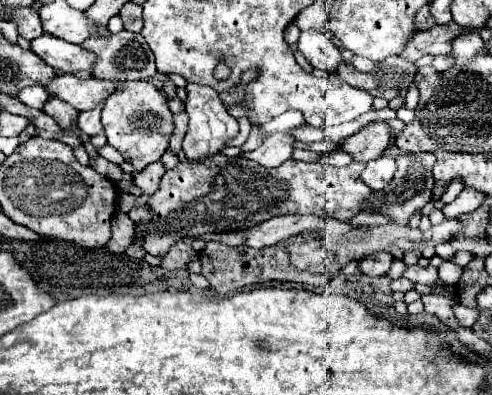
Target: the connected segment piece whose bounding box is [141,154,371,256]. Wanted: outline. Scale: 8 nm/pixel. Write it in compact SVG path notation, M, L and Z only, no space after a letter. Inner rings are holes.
M213 154L203 160L183 160L173 170L165 172L161 188L151 196L149 204L153 206L153 220L141 224L145 228L143 248L153 254L165 254L175 242L191 236L197 238L205 232L231 232L255 226L273 216L281 214L315 214L315 216L333 216L337 220L347 220L359 212L359 206L371 196L371 188L361 180L361 170L365 164L351 162L345 168L325 168L319 162L299 162L287 160L277 168L263 168L247 158L227 158L223 154Z

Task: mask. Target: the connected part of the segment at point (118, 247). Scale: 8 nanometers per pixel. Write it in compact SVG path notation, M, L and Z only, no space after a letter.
M119 212L115 218L113 218L113 236L111 236L111 242L107 244L107 248L111 252L125 252L135 240L135 222Z

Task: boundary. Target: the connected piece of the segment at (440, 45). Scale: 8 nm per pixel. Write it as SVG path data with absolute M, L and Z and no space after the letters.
M455 22L451 24L445 24L445 26L433 26L431 30L423 30L423 32L417 32L415 38L411 38L411 42L407 44L407 48L403 50L403 58L409 60L409 62L415 62L417 58L425 56L425 54L449 54L451 52L451 42L459 36L459 34L465 34L469 32L471 28L463 28L463 26L457 26Z

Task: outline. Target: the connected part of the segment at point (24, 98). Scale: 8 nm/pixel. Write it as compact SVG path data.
M27 86L19 92L19 100L31 108L37 108L37 110L43 110L45 102L47 102L47 92L41 88L41 86Z

